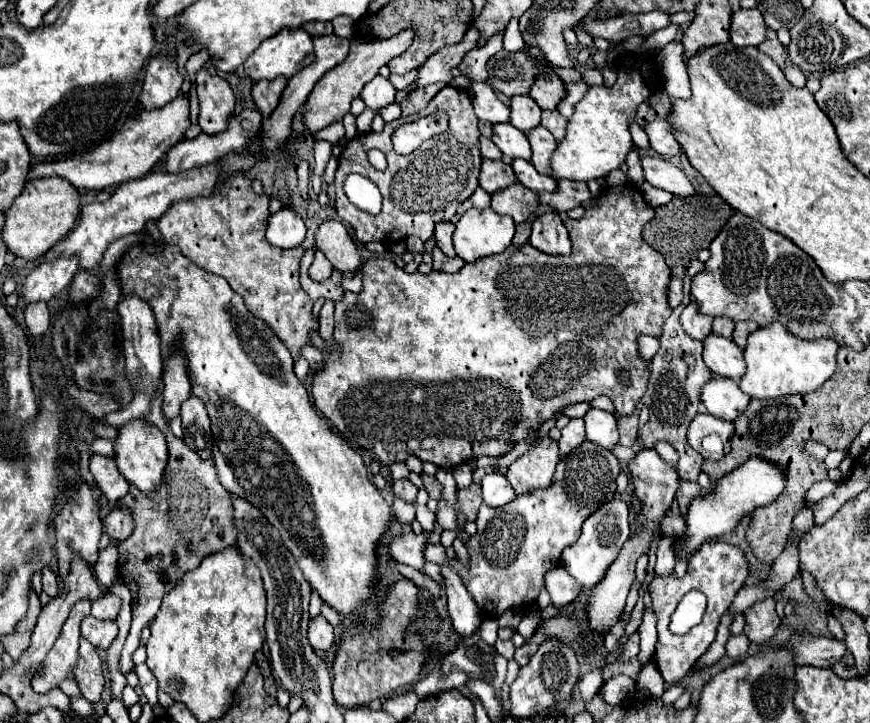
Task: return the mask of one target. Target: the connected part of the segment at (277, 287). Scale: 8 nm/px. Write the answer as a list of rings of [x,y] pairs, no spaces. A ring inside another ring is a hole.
[[[225,174],[211,196],[177,200],[155,222],[165,242],[179,246],[183,256],[211,274],[223,276],[231,288],[243,296],[249,312],[265,320],[277,338],[289,348],[293,358],[301,356],[301,346],[309,344],[309,330],[317,330],[311,316],[311,300],[299,284],[299,264],[303,248],[281,250],[265,240],[269,198],[251,190],[247,174]]]

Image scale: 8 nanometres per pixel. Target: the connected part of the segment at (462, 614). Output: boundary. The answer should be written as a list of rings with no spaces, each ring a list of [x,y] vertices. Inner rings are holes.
[[[443,566],[443,578],[443,587],[447,594],[447,606],[449,606],[449,616],[453,622],[453,628],[463,638],[471,638],[483,622],[481,610],[477,608],[473,596],[467,591],[453,568]]]

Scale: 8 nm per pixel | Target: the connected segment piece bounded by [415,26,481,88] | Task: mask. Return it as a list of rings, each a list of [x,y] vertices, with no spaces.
[[[471,26],[459,44],[441,48],[437,54],[433,54],[433,56],[425,62],[423,68],[419,70],[419,76],[417,76],[417,80],[415,80],[417,86],[423,88],[423,86],[427,86],[427,84],[435,84],[435,82],[445,82],[445,84],[449,84],[449,82],[453,80],[451,70],[461,64],[463,56],[465,56],[469,50],[477,48],[479,40],[481,40],[481,34],[477,32],[475,26]]]

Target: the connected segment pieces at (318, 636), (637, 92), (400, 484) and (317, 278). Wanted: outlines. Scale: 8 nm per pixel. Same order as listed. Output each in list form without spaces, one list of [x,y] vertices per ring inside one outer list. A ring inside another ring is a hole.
[[[323,616],[309,620],[309,642],[315,652],[327,652],[335,644],[333,626]]]
[[[625,54],[617,66],[617,82],[611,88],[589,88],[577,102],[575,114],[567,124],[567,136],[553,152],[553,178],[587,182],[593,178],[605,178],[611,170],[617,170],[633,148],[629,126],[635,120],[635,112],[641,104],[651,102],[653,90],[657,88],[659,72],[653,54]]]
[[[401,478],[401,480],[393,480],[393,492],[405,502],[413,502],[417,496],[417,486],[409,478]]]
[[[315,250],[315,260],[309,266],[309,278],[313,282],[325,282],[331,276],[331,270],[333,270],[331,262],[319,250]]]

